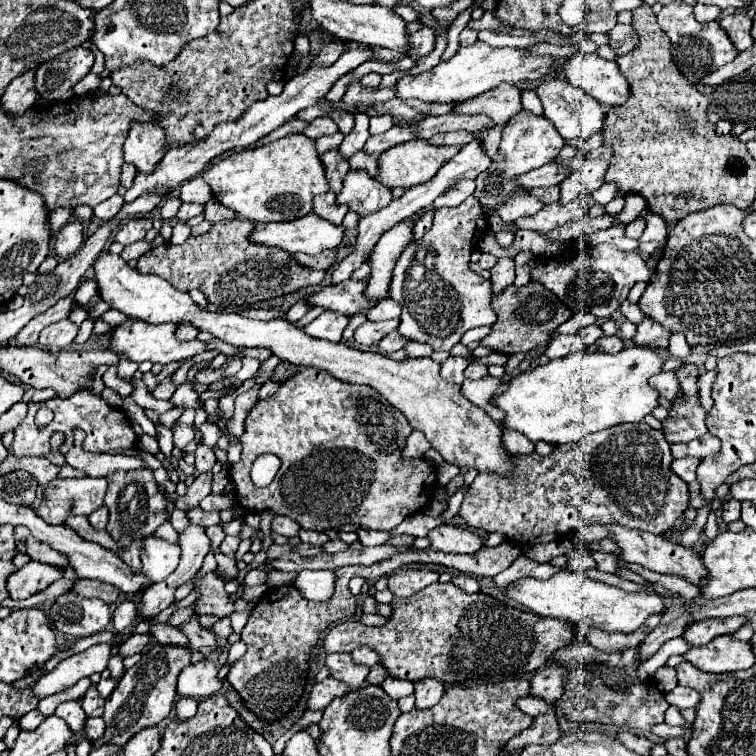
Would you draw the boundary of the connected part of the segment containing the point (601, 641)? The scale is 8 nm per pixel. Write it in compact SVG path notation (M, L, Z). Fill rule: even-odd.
M663 613L661 615L651 615L645 621L645 625L641 629L637 629L635 633L631 633L631 635L603 633L603 631L597 631L597 629L589 629L587 637L589 637L591 645L595 645L597 649L601 649L605 653L623 651L623 649L629 649L629 647L637 647L641 641L645 641L645 637L649 635L649 631L653 631L653 627L657 627L661 619L663 619Z

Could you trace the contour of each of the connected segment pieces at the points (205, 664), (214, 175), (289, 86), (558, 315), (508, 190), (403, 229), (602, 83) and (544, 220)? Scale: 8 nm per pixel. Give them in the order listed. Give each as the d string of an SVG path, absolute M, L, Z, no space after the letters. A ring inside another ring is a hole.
M201 659L199 663L189 665L181 671L177 693L183 697L205 699L215 695L221 687L223 687L223 681L219 679L219 665L209 659Z
M303 133L287 135L259 149L231 153L227 159L205 169L203 179L213 191L213 197L235 211L239 219L255 223L293 221L305 217L313 209L313 197L329 191L325 167L315 149L315 139Z
M345 41L345 53L341 53L341 57L337 59L337 63L329 65L329 67L321 67L317 65L317 69L309 67L305 73L299 73L295 75L291 81L285 83L285 89L281 95L277 97L267 97L263 101L257 101L249 107L249 111L239 117L237 121L225 121L221 125L217 125L213 129L213 133L209 133L209 137L201 139L201 141L195 141L195 143L189 143L189 145L177 145L173 149L167 151L167 155L163 157L163 161L157 165L157 169L151 173L151 175L145 175L145 173L139 173L135 177L135 185L125 193L125 203L131 203L135 201L141 193L145 191L153 191L153 189L159 189L159 191L173 191L177 189L183 181L191 179L191 177L197 177L205 165L215 159L217 155L225 153L225 151L231 151L231 149L243 149L243 147L249 147L253 145L255 141L259 141L261 137L269 135L273 129L277 129L279 125L283 125L285 121L293 119L301 109L305 107L311 107L315 105L319 99L323 99L327 95L327 91L333 87L333 83L351 73L353 69L357 69L361 63L365 61L371 61L373 57L373 51L371 47L367 45L361 45L361 43L355 43L355 41Z
M533 281L519 289L511 285L505 289L505 293L493 297L493 311L497 313L497 321L493 325L493 331L481 341L481 345L503 355L515 355L543 347L549 341L553 329L557 329L571 317L571 311L557 297L553 297L553 293Z
M523 109L521 113L511 117L503 129L503 137L501 137L501 145L499 145L499 149L503 153L503 161L491 163L489 169L485 169L485 173L477 175L477 179L475 179L477 189L475 189L473 197L479 201L481 207L489 207L495 211L511 195L525 191L523 187L517 185L517 175L523 175L531 169L537 169L545 163L551 163L557 157L557 153L563 149L563 145L565 145L565 141L561 139L561 135L557 133L557 129L553 127L551 121L547 121L543 115L537 117L537 115Z
M401 221L393 229L385 231L381 239L377 241L371 259L367 261L371 265L371 275L369 275L369 287L367 287L367 297L371 299L381 299L389 293L389 283L391 283L391 271L395 267L397 257L401 251L409 245L411 241L411 229L413 223Z
M579 51L565 63L565 75L573 87L597 99L603 107L619 107L629 99L629 83L615 61Z
M575 199L571 203L553 203L553 205L545 205L533 217L517 219L515 225L519 229L531 229L531 231L539 231L539 233L549 233L549 229L561 227L567 221L579 219L587 211L589 211L589 203L585 199Z

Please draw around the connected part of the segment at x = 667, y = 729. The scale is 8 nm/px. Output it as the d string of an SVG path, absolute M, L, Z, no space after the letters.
M661 723L661 725L653 727L653 733L659 735L659 737L663 737L663 739L671 739L671 737L685 737L687 729L685 727L671 727L667 723Z

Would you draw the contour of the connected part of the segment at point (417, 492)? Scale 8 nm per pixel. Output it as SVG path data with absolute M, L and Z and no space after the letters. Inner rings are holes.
M299 369L293 377L285 379L281 383L281 387L277 389L277 393L273 397L267 397L263 401L257 401L255 407L249 411L247 419L245 419L245 433L241 435L241 445L243 445L243 453L241 453L241 459L239 463L233 463L231 469L229 469L229 477L231 481L235 483L235 491L237 491L237 503L247 509L247 511L253 511L253 513L261 513L265 509L277 513L277 515L287 515L291 519L295 519L303 529L315 529L315 531L325 531L325 529L337 529L345 523L357 523L357 525L363 525L365 529L375 529L375 531L391 531L395 529L405 517L421 511L431 495L435 493L435 483L437 483L437 469L433 467L433 463L429 463L427 459L415 459L415 461L405 461L401 457L401 451L405 449L405 441L411 433L411 425L407 423L407 419L397 411L393 409L393 405L389 405L389 401L385 401L385 397L381 397L375 389L367 387L367 385L347 385L343 381L337 381L335 377L329 377L329 373L321 373L319 369ZM263 453L273 453L281 459L281 467L279 467L279 473L277 477L271 481L271 485L267 487L255 487L251 477L249 477L249 471L251 471L251 465L253 461L263 455Z

